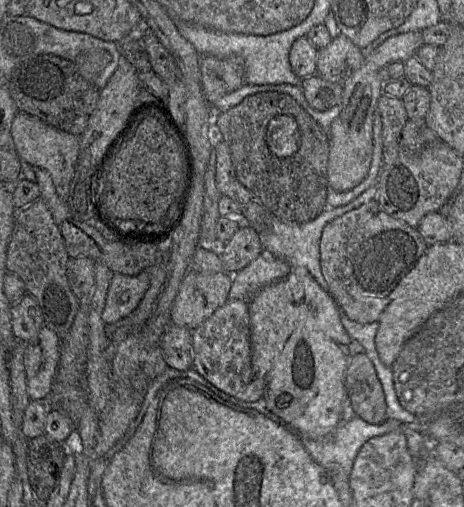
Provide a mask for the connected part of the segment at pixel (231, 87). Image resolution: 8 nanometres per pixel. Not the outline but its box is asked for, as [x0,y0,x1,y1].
[200,56,245,109]

